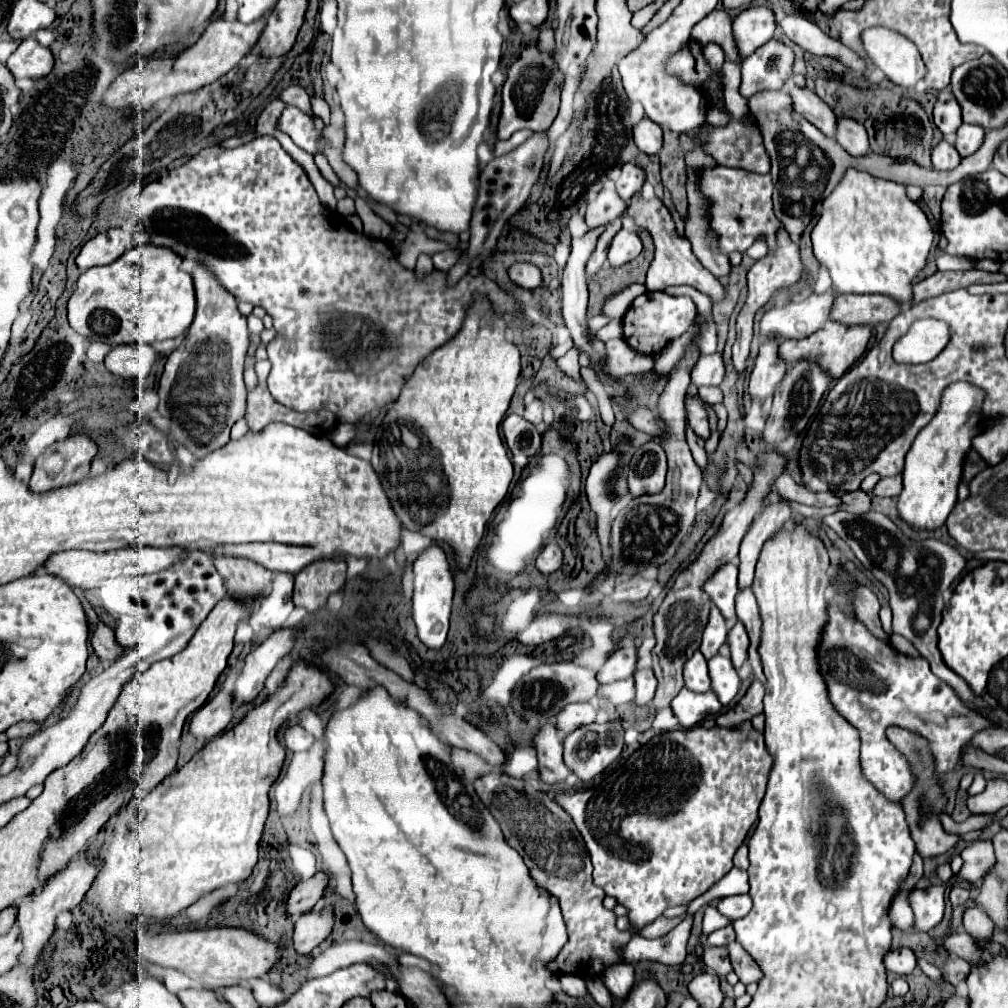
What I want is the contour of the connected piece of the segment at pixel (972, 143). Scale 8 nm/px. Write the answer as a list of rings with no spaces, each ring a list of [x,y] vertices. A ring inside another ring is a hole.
[[[960,125],[958,127],[958,139],[956,139],[956,149],[962,157],[972,155],[982,143],[984,143],[986,131],[980,125]]]

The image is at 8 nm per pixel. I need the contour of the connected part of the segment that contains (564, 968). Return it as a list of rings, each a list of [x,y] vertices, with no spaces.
[[[490,771],[478,777],[474,781],[474,789],[500,823],[510,847],[514,847],[522,855],[534,881],[560,899],[570,939],[560,955],[548,965],[550,971],[594,979],[600,977],[608,967],[622,965],[624,959],[620,951],[632,939],[632,933],[618,931],[614,913],[602,905],[606,893],[592,881],[592,863],[588,849],[566,811],[536,785],[498,771]]]

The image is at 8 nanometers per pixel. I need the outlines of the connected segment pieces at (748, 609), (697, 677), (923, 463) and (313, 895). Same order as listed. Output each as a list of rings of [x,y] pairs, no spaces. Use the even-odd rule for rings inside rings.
[[[750,589],[746,591],[738,591],[736,597],[736,615],[738,619],[744,623],[748,637],[750,637],[750,649],[748,649],[748,661],[754,669],[754,677],[758,681],[762,681],[762,685],[766,685],[766,677],[762,673],[762,663],[758,657],[758,645],[762,639],[762,621],[760,621],[760,613],[758,613],[758,605],[756,605],[756,597]]]
[[[696,651],[684,665],[684,687],[696,693],[710,691],[710,677],[708,677],[708,665],[700,651]]]
[[[952,383],[944,395],[936,417],[918,433],[912,449],[906,455],[902,479],[904,487],[898,495],[898,515],[900,519],[916,531],[934,531],[946,523],[946,517],[954,509],[958,495],[958,483],[962,477],[962,461],[970,449],[972,437],[978,433],[980,425],[980,405],[982,389],[968,383]]]
[[[316,873],[308,881],[298,883],[290,891],[290,897],[286,903],[286,915],[292,917],[292,915],[308,913],[318,903],[318,899],[322,897],[322,891],[326,889],[326,885],[328,885],[328,877],[324,873]]]

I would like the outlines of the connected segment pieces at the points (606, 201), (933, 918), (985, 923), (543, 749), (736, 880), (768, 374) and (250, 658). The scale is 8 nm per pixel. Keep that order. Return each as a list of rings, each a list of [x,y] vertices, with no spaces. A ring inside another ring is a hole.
[[[604,183],[603,190],[609,187],[612,191],[600,193],[592,203],[588,203],[588,209],[586,209],[586,223],[588,223],[590,229],[604,227],[604,225],[608,225],[610,221],[614,221],[620,213],[626,211],[626,203],[618,197],[616,191],[613,191],[615,183]]]
[[[944,885],[914,889],[910,895],[910,905],[914,909],[914,931],[928,933],[944,917]]]
[[[976,907],[964,911],[964,919],[962,921],[964,921],[966,931],[976,939],[988,939],[992,935],[994,923],[990,921],[990,917],[984,911],[980,911]]]
[[[544,725],[534,737],[534,745],[540,761],[540,777],[544,783],[554,785],[572,775],[562,761],[564,747],[562,739],[558,737],[558,729],[554,725]]]
[[[734,867],[718,883],[714,883],[710,891],[706,891],[700,899],[694,899],[688,905],[686,915],[694,915],[702,905],[710,905],[714,899],[722,899],[726,895],[740,895],[740,893],[748,893],[748,873],[744,869]]]
[[[766,341],[760,345],[756,365],[750,373],[748,395],[752,401],[764,403],[774,397],[774,389],[780,385],[786,373],[786,363],[778,357],[778,341]]]
[[[278,629],[262,645],[250,651],[244,659],[244,667],[232,689],[234,705],[252,703],[256,695],[262,691],[270,671],[276,667],[280,657],[292,651],[292,647],[294,647],[294,631]]]

